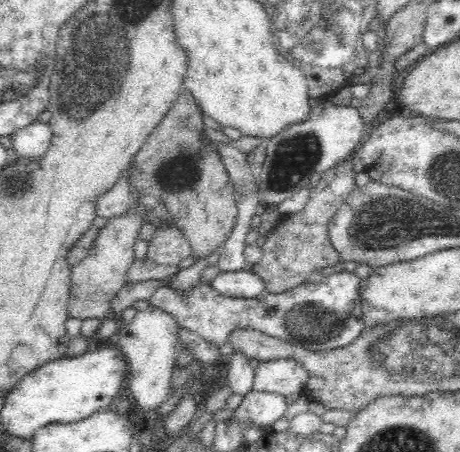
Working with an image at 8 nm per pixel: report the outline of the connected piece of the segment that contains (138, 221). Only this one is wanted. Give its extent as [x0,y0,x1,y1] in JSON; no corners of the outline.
[68,207,145,320]

